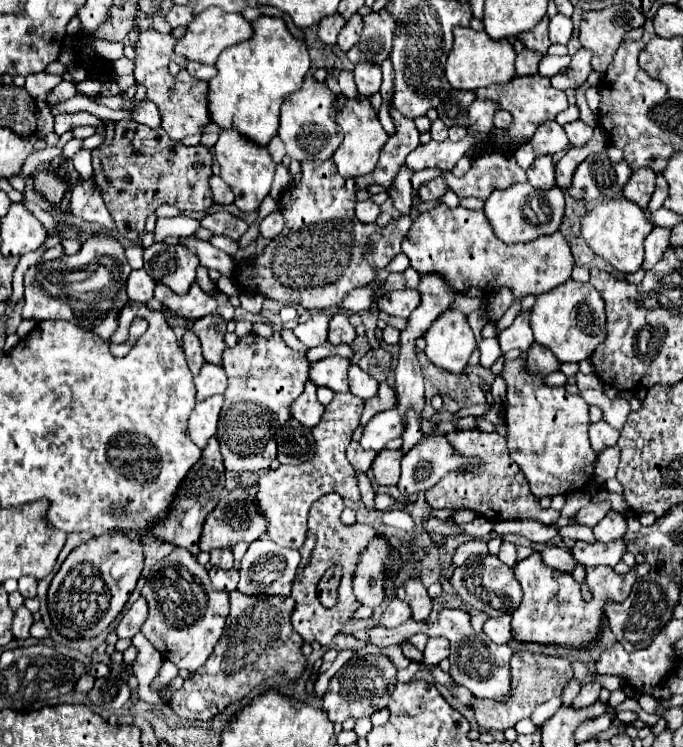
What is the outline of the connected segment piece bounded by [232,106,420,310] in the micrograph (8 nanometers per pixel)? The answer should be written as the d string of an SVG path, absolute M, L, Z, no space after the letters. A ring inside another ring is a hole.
M390 106L396 134L388 138L388 144L380 152L380 160L372 174L358 178L342 178L336 172L332 160L304 160L302 176L298 182L290 182L280 194L278 208L284 216L284 230L272 238L260 258L242 260L234 268L234 282L240 292L256 292L284 304L300 304L306 310L322 310L340 306L342 298L354 288L368 286L376 280L378 270L384 270L396 254L400 254L400 242L412 226L412 218L402 216L392 220L386 228L378 224L362 224L354 216L356 192L366 190L372 184L388 188L398 174L400 164L420 144L420 132L414 120L404 118L394 106ZM372 240L376 250L364 256L364 242Z

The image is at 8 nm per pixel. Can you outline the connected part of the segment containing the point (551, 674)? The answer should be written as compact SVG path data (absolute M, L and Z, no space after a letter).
M514 652L512 654L512 694L508 702L492 702L492 700L480 700L476 698L474 706L470 710L476 716L476 722L480 724L482 730L508 730L516 722L530 718L534 708L552 696L562 696L564 686L568 680L574 676L572 666L564 658L554 658L554 656L542 656L542 654L532 654L532 652Z

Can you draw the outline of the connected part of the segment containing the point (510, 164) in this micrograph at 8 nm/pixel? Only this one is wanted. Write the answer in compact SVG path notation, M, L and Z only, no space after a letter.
M490 154L472 160L466 176L456 178L451 171L444 174L446 184L460 196L476 196L488 200L494 190L504 190L516 182L526 182L526 172L516 164L514 156Z

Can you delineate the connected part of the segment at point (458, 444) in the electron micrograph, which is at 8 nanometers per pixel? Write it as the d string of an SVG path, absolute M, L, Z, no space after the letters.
M478 428L476 430L454 430L454 432L448 432L446 436L458 454L476 456L482 464L478 464L476 468L468 468L464 472L450 472L434 488L430 488L426 492L426 502L432 508L450 508L450 510L470 508L476 514L492 522L530 518L542 524L550 524L560 518L560 512L556 512L554 508L544 510L538 504L538 498L532 496L528 480L524 478L520 468L510 460L504 436L498 436L496 432L488 434Z

